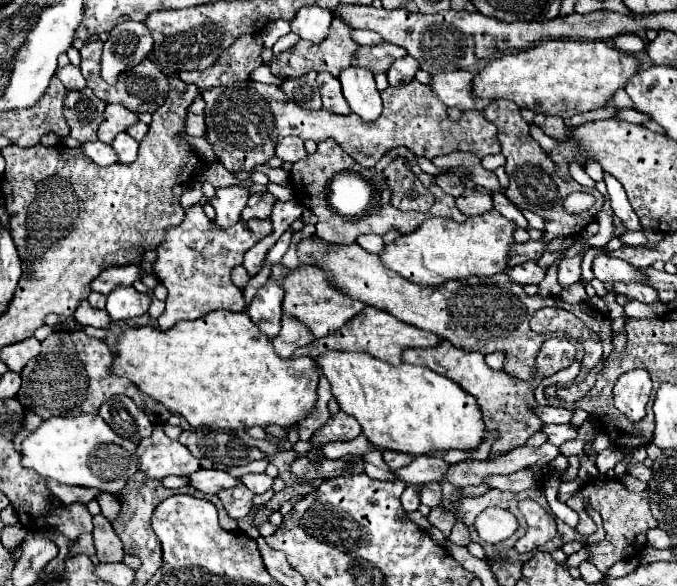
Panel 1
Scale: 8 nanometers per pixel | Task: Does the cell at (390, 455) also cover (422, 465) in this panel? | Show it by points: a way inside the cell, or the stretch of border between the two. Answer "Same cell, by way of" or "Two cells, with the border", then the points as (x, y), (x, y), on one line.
Two cells, with the border (395, 472), (399, 468), (405, 468), (405, 466), (409, 466), (409, 464), (413, 462), (414, 457)

